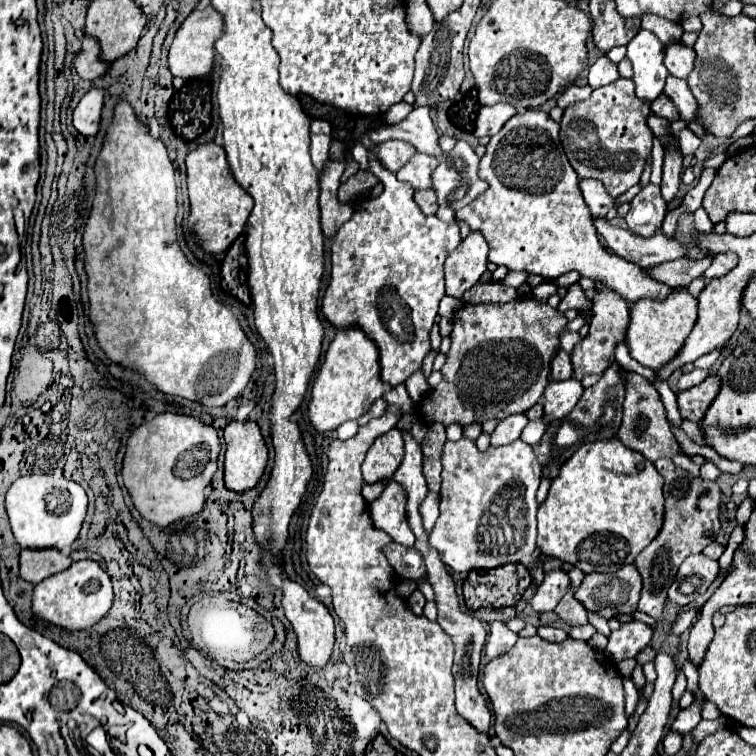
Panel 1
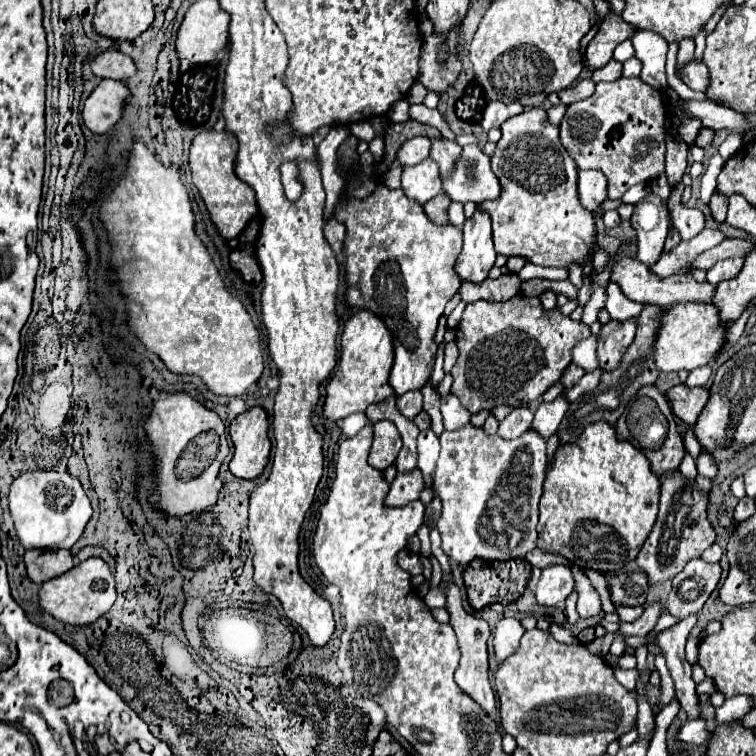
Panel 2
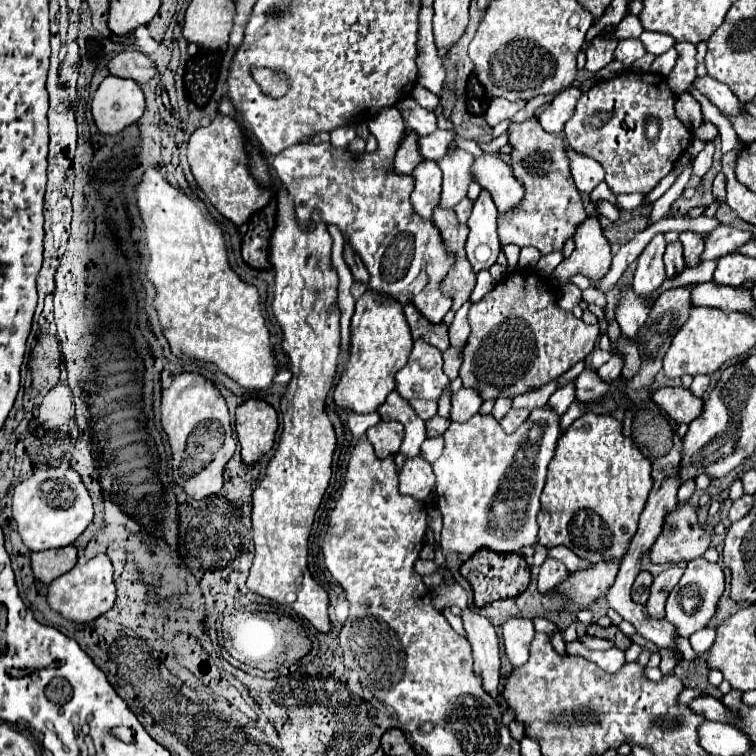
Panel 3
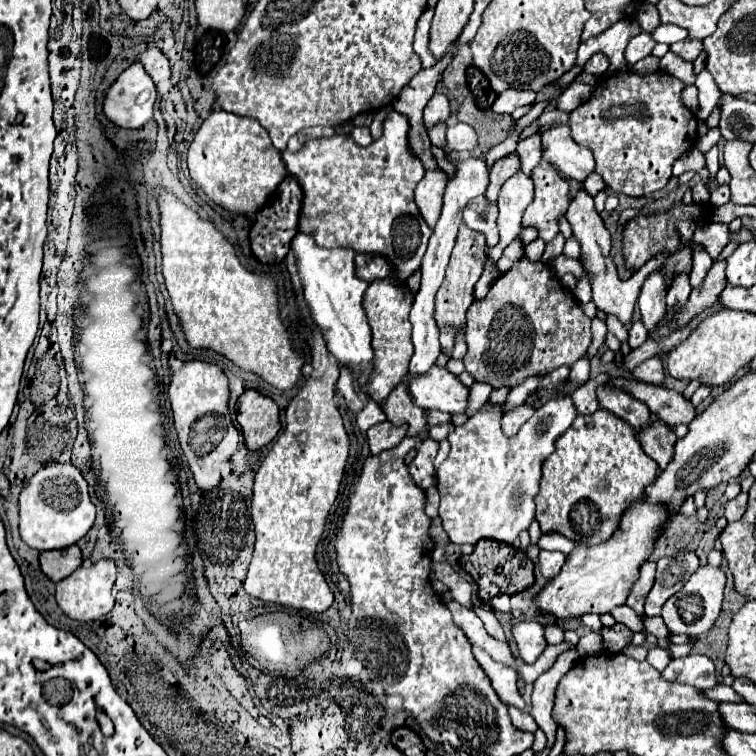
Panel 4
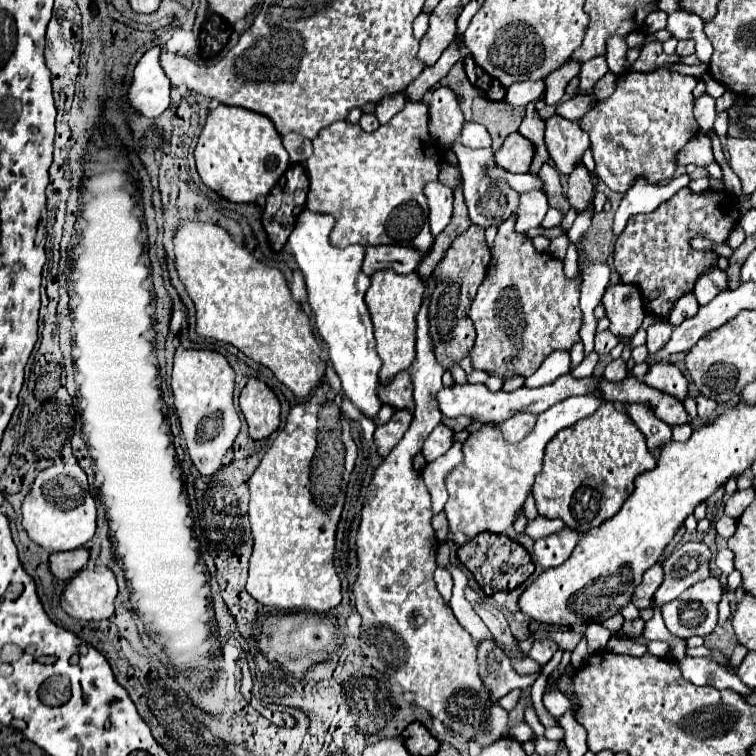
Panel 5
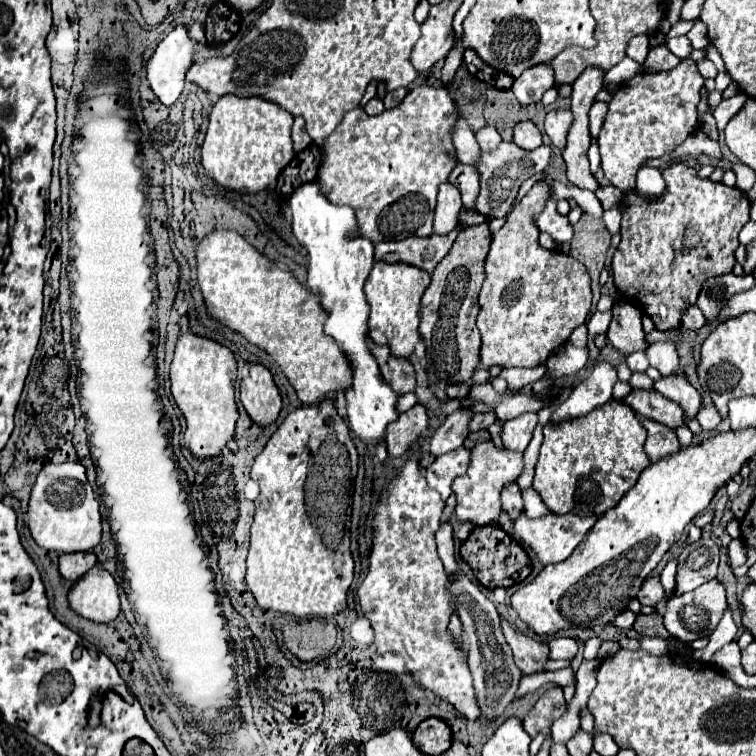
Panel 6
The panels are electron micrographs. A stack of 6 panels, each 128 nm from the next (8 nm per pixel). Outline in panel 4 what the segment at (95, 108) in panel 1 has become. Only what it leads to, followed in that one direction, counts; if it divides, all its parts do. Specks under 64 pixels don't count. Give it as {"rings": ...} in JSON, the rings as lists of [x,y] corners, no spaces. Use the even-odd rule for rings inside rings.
{"rings":[[[140,64],[128,66],[108,88],[102,102],[104,116],[120,128],[142,128],[152,120],[156,86]]]}

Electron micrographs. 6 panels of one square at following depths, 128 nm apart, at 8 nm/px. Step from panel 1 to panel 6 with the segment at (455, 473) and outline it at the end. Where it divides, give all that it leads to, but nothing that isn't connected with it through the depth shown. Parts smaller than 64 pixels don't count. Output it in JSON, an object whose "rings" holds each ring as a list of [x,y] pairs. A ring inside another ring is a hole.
{"rings":[[[598,362],[592,374],[580,382],[566,402],[562,402],[550,416],[550,424],[560,424],[568,418],[580,418],[594,408],[606,404],[612,398],[612,386],[618,380],[614,366],[608,362]],[[492,440],[488,442],[478,442],[472,452],[472,460],[468,466],[468,472],[452,482],[452,492],[456,494],[456,510],[454,516],[460,522],[470,522],[470,524],[498,524],[502,504],[500,504],[500,492],[504,486],[514,484],[522,470],[524,470],[524,454],[522,452],[512,452],[508,448],[496,448]]]}

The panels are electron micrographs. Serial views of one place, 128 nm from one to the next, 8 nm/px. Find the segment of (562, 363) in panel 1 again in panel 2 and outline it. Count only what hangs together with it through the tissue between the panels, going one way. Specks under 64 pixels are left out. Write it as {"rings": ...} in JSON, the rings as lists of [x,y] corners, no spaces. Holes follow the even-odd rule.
{"rings":[[[568,364],[568,368],[564,370],[564,376],[560,378],[560,382],[564,384],[564,388],[570,388],[570,386],[574,386],[582,376],[584,376],[584,370],[582,370],[578,364]]]}

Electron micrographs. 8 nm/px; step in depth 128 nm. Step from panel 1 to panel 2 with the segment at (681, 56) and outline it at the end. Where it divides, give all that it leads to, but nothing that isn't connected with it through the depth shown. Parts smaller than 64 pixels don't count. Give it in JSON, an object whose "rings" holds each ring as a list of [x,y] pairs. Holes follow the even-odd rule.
{"rings":[[[696,58],[680,68],[680,80],[690,86],[692,90],[706,90],[708,88],[708,68],[698,62]]]}

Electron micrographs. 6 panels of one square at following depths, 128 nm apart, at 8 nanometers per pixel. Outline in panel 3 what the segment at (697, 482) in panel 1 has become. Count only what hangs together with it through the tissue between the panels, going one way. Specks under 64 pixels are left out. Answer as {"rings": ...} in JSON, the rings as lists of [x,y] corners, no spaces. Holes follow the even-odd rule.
{"rings":[[[688,500],[676,504],[650,548],[652,564],[680,564],[700,558],[710,546],[710,534],[698,522],[698,508]]]}

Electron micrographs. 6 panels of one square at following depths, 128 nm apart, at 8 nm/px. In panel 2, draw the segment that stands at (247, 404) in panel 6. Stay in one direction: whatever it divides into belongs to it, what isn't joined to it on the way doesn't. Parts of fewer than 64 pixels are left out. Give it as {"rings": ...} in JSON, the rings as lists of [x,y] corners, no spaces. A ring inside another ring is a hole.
{"rings":[[[262,408],[246,410],[230,422],[228,430],[234,442],[230,472],[242,480],[254,480],[264,472],[270,456],[266,412]]]}

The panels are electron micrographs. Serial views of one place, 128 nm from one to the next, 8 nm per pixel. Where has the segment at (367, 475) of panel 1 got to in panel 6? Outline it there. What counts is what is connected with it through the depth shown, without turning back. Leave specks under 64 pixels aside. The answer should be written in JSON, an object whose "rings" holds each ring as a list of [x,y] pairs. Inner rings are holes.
{"rings":[[[416,404],[408,412],[400,414],[396,424],[388,424],[386,432],[386,448],[390,456],[402,456],[412,442],[420,438],[420,434],[428,428],[428,412],[424,406]]]}

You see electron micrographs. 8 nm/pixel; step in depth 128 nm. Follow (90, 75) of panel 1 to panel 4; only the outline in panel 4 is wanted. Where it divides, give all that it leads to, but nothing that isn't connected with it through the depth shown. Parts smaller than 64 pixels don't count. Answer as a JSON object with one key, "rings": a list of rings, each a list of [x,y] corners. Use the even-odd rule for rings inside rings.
{"rings":[[[150,48],[142,54],[138,54],[134,58],[134,62],[140,62],[144,66],[144,70],[148,70],[148,74],[154,78],[156,84],[160,80],[170,80],[170,62],[158,48]]]}

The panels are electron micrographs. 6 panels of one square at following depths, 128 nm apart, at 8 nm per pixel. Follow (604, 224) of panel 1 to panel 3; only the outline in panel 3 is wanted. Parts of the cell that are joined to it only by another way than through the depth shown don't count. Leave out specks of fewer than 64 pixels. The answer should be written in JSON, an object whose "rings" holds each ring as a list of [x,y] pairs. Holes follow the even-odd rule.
{"rings":[[[716,226],[710,234],[704,236],[704,256],[700,256],[700,262],[716,260],[716,258],[736,250],[738,246],[746,244],[752,238],[754,236],[750,232],[744,232],[744,230],[738,230],[732,226]]]}

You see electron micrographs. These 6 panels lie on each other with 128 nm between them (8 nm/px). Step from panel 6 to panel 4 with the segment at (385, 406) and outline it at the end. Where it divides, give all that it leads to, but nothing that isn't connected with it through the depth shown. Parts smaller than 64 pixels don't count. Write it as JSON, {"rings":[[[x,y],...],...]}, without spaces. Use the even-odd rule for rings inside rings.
{"rings":[[[302,232],[294,236],[290,252],[296,258],[306,304],[310,306],[316,326],[320,326],[320,330],[324,332],[328,350],[338,358],[340,364],[348,364],[354,374],[372,370],[374,352],[370,346],[370,326],[362,308],[362,296],[368,284],[364,280],[358,280],[354,274],[356,252],[352,252],[350,248],[324,250],[316,246],[312,236]]]}

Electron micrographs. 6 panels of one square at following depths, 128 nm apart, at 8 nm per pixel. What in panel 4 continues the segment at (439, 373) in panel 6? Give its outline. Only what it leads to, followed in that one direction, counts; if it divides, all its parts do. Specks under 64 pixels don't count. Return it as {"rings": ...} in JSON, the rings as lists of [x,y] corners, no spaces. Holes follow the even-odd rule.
{"rings":[[[460,224],[458,236],[456,236],[456,246],[452,250],[444,282],[436,294],[436,322],[440,328],[454,326],[456,330],[460,330],[466,326],[466,310],[474,302],[474,284],[482,276],[484,264],[486,264],[486,238],[484,238],[484,234],[470,230],[466,224]]]}

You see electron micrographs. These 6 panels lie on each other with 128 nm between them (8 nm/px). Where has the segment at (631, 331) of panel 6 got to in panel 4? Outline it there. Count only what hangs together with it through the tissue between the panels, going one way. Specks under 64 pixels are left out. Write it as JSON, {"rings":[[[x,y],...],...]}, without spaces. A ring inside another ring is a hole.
{"rings":[[[580,190],[580,192],[576,194],[576,198],[572,200],[572,204],[570,204],[568,212],[566,212],[566,220],[570,222],[572,234],[574,234],[574,238],[576,238],[578,244],[580,244],[580,264],[582,264],[584,272],[590,276],[592,302],[594,302],[600,310],[618,316],[618,320],[628,326],[628,324],[632,322],[632,310],[634,310],[634,302],[636,302],[638,296],[640,296],[640,286],[642,286],[642,282],[646,280],[646,276],[648,276],[650,272],[662,268],[670,253],[665,251],[656,255],[645,263],[640,270],[636,270],[636,274],[634,274],[630,280],[622,282],[622,280],[618,278],[616,266],[614,266],[614,262],[612,262],[612,258],[610,258],[610,246],[612,246],[612,244],[610,244],[610,232],[606,230],[600,214],[598,214],[596,208],[594,208],[594,200],[588,196],[586,190]]]}

